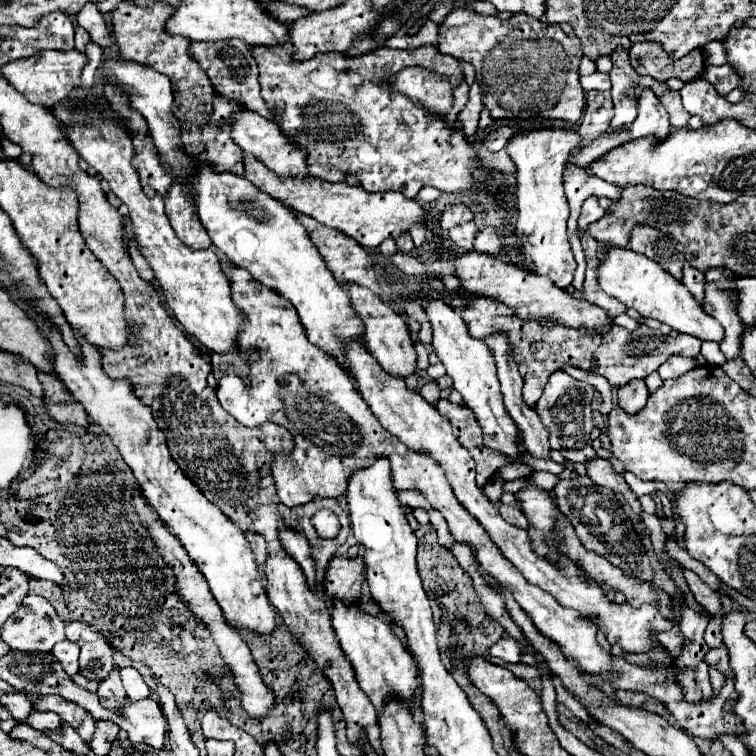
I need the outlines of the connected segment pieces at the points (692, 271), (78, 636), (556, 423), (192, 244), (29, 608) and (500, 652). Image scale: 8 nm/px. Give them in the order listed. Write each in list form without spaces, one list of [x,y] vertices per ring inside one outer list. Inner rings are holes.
[[[685,263],[681,281],[695,295],[695,301],[699,305],[703,305],[703,299],[705,299],[705,275],[701,271],[697,271],[695,267],[691,267],[689,263]]]
[[[77,621],[67,623],[67,639],[81,647],[81,673],[89,679],[103,679],[113,667],[113,651],[107,639],[97,627],[83,625]]]
[[[555,371],[549,377],[549,383],[545,385],[545,391],[541,399],[537,401],[537,415],[541,417],[543,425],[549,429],[549,441],[551,447],[557,451],[569,451],[569,449],[581,449],[583,461],[589,463],[589,459],[595,459],[595,451],[591,447],[589,433],[593,429],[591,421],[591,401],[593,401],[595,389],[583,381],[573,379],[565,371]]]
[[[175,181],[169,193],[165,195],[165,211],[171,221],[171,227],[175,229],[177,237],[193,251],[197,249],[209,249],[211,239],[201,225],[201,221],[195,215],[193,203],[187,199],[187,195],[181,191],[181,183]]]
[[[27,595],[21,603],[21,607],[3,623],[1,627],[1,639],[15,651],[51,651],[53,645],[66,639],[66,623],[63,623],[53,609],[53,605],[39,597],[39,595]]]
[[[503,637],[496,644],[490,647],[491,656],[502,659],[509,663],[518,663],[521,659],[523,649],[512,637]]]

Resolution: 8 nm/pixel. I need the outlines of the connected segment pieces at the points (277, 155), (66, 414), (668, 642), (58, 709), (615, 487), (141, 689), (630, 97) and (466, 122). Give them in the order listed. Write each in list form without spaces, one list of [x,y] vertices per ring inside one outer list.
[[[241,111],[233,117],[231,139],[243,149],[243,153],[255,155],[263,165],[267,165],[277,175],[297,177],[297,179],[309,177],[309,171],[307,171],[309,165],[305,159],[305,151],[301,151],[301,147],[297,147],[297,143],[289,143],[289,139],[285,139],[285,135],[277,127],[277,123],[271,119],[265,119],[253,111]]]
[[[39,373],[39,381],[45,391],[45,407],[53,419],[59,423],[75,423],[75,425],[89,425],[89,417],[85,409],[77,405],[77,399],[67,391],[67,387],[57,379],[53,373]]]
[[[673,627],[673,629],[667,631],[667,633],[659,633],[657,639],[667,647],[669,655],[671,655],[673,659],[679,655],[679,651],[681,651],[681,633],[679,633],[679,627]]]
[[[49,695],[49,697],[35,701],[35,709],[57,713],[63,721],[67,721],[81,735],[81,739],[85,743],[89,743],[93,739],[93,733],[97,729],[97,719],[93,715],[89,715],[89,711],[85,711],[81,705],[61,699],[57,695]]]
[[[595,459],[587,465],[587,475],[589,479],[599,487],[599,489],[611,489],[615,493],[621,493],[625,497],[625,501],[631,505],[631,509],[641,515],[641,503],[639,497],[631,491],[631,487],[627,485],[627,481],[613,469],[613,465],[605,459]]]
[[[123,667],[121,669],[121,679],[123,679],[123,687],[127,691],[127,695],[133,699],[133,701],[139,701],[139,699],[145,699],[149,697],[149,685],[143,681],[143,677],[139,675],[139,671],[135,667]]]
[[[617,49],[611,53],[613,67],[609,72],[611,78],[611,96],[613,101],[613,119],[609,123],[611,129],[629,127],[637,117],[637,97],[635,87],[641,79],[633,65],[629,63],[629,51]]]
[[[477,83],[471,85],[469,91],[469,101],[465,105],[465,109],[459,113],[459,123],[457,127],[465,133],[465,137],[473,135],[477,131],[477,121],[479,121],[479,113],[483,109],[483,101],[481,101],[481,87]]]

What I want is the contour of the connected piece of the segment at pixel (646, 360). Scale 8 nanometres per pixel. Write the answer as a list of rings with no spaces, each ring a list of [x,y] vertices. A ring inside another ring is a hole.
[[[615,325],[611,331],[603,333],[601,337],[603,343],[597,349],[597,373],[607,377],[613,387],[625,385],[631,379],[645,379],[649,373],[657,371],[657,367],[671,355],[697,357],[701,347],[701,341],[697,341],[693,335],[677,335],[673,339],[669,335],[663,335],[659,329],[651,329],[647,325],[639,325],[633,333]]]

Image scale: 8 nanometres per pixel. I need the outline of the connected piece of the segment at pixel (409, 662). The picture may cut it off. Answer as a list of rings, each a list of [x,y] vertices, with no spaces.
[[[333,599],[331,603],[333,603],[331,625],[337,633],[341,649],[345,651],[347,659],[351,661],[355,669],[355,677],[361,689],[367,693],[375,709],[377,711],[381,709],[381,705],[385,703],[385,697],[395,697],[395,695],[413,709],[411,695],[417,687],[415,683],[417,671],[415,671],[415,663],[411,655],[405,651],[399,637],[391,631],[391,627],[383,619],[379,619],[373,613],[363,611],[359,605],[345,605],[341,599]]]

